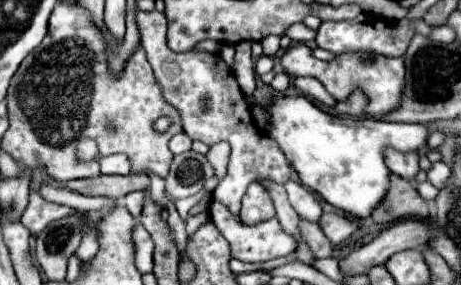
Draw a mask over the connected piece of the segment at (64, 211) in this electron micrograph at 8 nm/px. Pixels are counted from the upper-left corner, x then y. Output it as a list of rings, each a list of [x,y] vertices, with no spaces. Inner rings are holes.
[[[32,191],[30,203],[20,221],[32,235],[38,235],[54,217],[66,217],[66,215],[70,215],[70,211],[74,211],[74,209],[70,209],[66,205],[44,201],[38,193]]]

